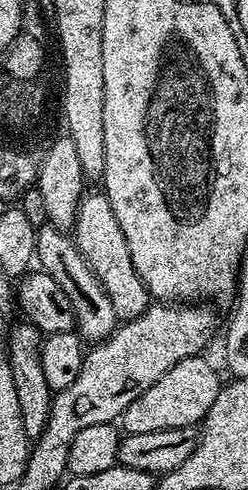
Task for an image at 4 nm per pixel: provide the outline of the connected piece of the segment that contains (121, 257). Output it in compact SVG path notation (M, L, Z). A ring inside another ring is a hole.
M84 193L83 199L79 201L73 237L81 256L85 256L85 264L93 268L93 276L97 276L101 288L105 288L105 296L109 296L113 304L116 319L136 318L152 305L153 299L147 293L141 276L137 276L137 268L133 268L133 256L129 256L125 232L121 232L121 224L117 224L117 216L113 216L113 208L106 193L98 193Z

